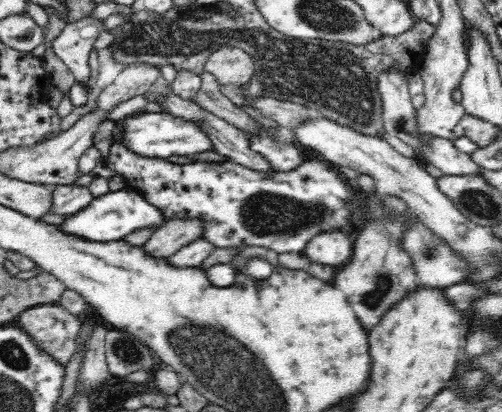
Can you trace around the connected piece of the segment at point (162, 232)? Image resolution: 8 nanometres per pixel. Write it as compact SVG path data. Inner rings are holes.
M175 220L163 223L141 248L156 259L174 255L185 245L198 240L203 232L200 220Z

